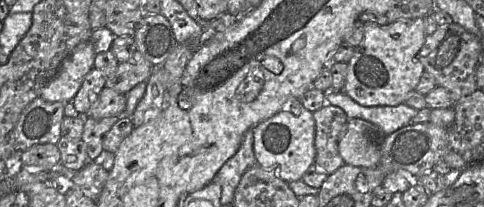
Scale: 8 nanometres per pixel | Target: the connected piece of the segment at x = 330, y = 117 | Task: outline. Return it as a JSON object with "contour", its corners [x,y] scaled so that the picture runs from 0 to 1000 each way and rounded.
{"contour":[[[671,507],[647,541],[651,580],[649,797],[661,802],[680,845],[711,797],[700,744],[700,681],[711,652],[721,565],[700,517]]]}

